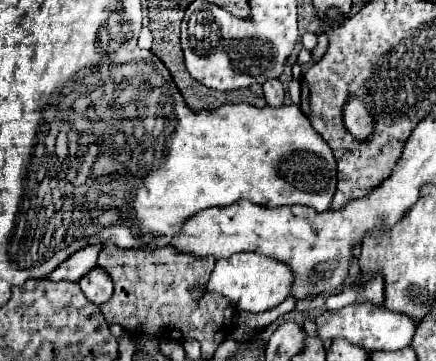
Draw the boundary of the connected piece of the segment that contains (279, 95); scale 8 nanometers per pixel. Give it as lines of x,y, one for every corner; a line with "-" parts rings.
270,79
262,85
262,91
264,91
264,99
268,105
272,107
280,107
282,101
284,101
284,87
280,83
280,79

